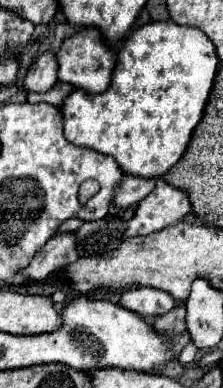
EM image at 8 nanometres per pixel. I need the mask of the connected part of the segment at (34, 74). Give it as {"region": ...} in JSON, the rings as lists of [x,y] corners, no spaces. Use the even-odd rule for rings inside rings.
{"region":[[[48,49],[28,69],[24,87],[28,91],[42,93],[42,91],[48,91],[56,83],[56,77],[58,77],[58,59],[56,59],[56,53],[52,49]]]}

